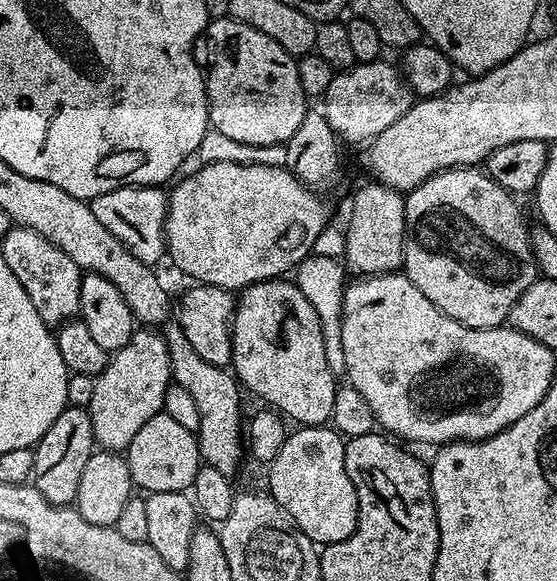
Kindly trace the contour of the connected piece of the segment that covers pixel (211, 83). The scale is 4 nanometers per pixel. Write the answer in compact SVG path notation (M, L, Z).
M232 17L212 20L205 30L205 42L211 48L211 70L205 73L207 82L207 115L210 128L229 139L246 145L282 145L297 131L297 123L309 112L309 98L297 79L296 58L285 51L269 35L261 35L253 27Z

